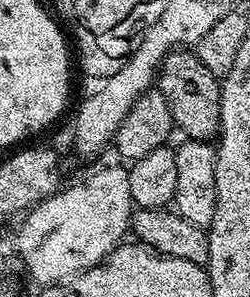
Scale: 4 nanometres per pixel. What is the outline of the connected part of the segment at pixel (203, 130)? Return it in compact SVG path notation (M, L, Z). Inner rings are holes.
M173 49L163 63L160 64L158 89L166 97L170 105L172 122L190 139L212 141L220 134L220 104L221 80L202 61L192 49Z

